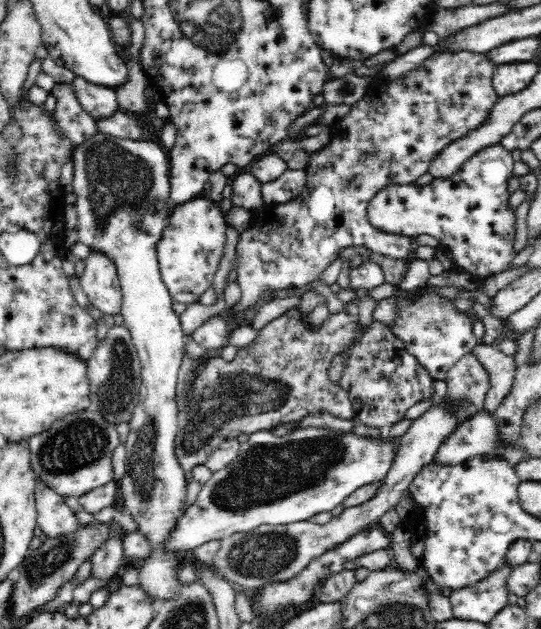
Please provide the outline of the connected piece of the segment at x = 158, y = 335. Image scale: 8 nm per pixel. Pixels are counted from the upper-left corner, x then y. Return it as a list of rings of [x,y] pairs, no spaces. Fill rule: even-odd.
[[[103,133],[76,146],[73,161],[79,241],[114,262],[123,294],[123,324],[130,332],[141,364],[139,402],[129,420],[125,443],[126,474],[120,485],[123,506],[137,523],[136,532],[147,534],[153,546],[147,557],[137,560],[138,583],[148,594],[156,596],[158,603],[162,598],[174,596],[182,582],[177,579],[181,557],[156,548],[187,508],[186,479],[174,453],[177,416],[182,404],[176,394],[176,385],[186,349],[186,334],[180,317],[172,310],[173,300],[162,280],[157,255],[158,241],[169,223],[170,164],[168,154],[157,142],[120,139]],[[122,210],[126,214],[136,212],[130,224],[138,226],[141,234],[122,234],[122,222],[118,222],[122,220]]]

